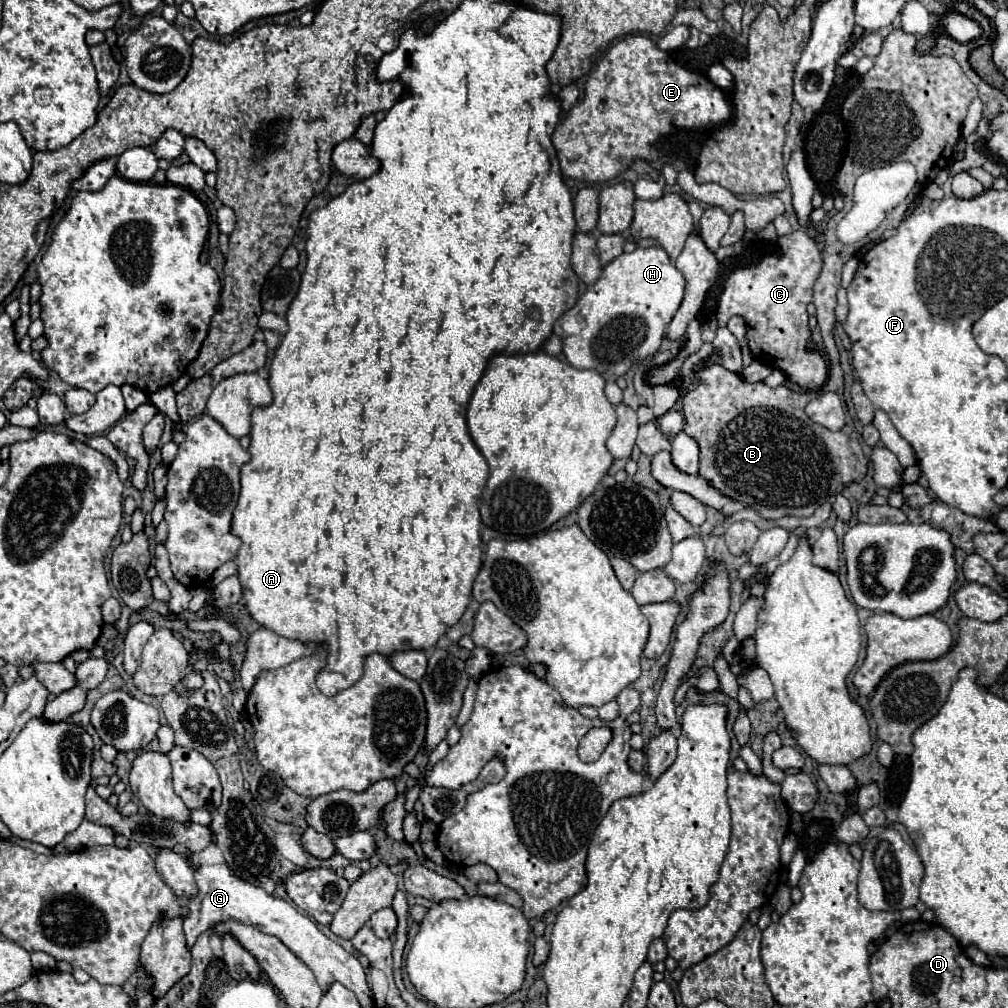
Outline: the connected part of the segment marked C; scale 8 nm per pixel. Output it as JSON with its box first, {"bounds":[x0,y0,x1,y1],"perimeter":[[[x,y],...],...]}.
{"bounds":[717,229,827,391],"perimeter":[[[799,229],[799,233],[791,235],[791,243],[787,243],[789,237],[781,239],[781,255],[765,257],[729,275],[718,301],[717,323],[725,327],[731,315],[743,317],[753,359],[781,369],[801,387],[817,391],[827,379],[827,365],[817,351],[809,351],[811,331],[807,325],[807,305],[813,301],[813,285],[821,273],[823,259],[807,231]]]}

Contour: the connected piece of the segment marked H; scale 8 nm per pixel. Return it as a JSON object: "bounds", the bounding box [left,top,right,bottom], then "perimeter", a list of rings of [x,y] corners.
{"bounds":[553,247,685,381],"perimeter":[[[661,247],[621,253],[603,267],[601,277],[585,289],[577,305],[555,323],[553,331],[563,341],[567,363],[577,369],[595,369],[605,381],[625,375],[633,363],[659,349],[683,293],[685,277]]]}

